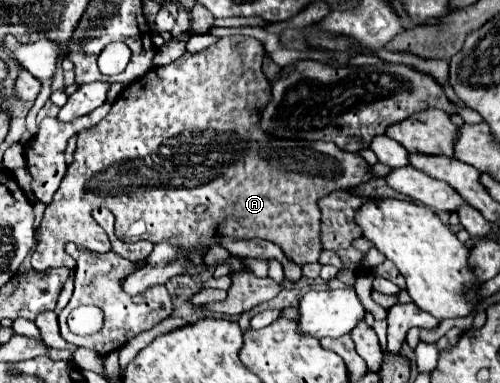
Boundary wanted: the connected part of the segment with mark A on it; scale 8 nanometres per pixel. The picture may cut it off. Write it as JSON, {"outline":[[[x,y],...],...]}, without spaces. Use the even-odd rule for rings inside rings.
{"outline":[[[230,35],[198,53],[186,51],[170,65],[152,67],[144,79],[130,83],[98,125],[78,133],[76,157],[68,165],[38,229],[38,243],[32,253],[34,271],[58,267],[74,269],[76,264],[67,262],[67,242],[96,253],[111,250],[106,232],[92,218],[92,195],[100,195],[102,207],[114,213],[116,235],[120,239],[170,243],[190,255],[206,247],[202,255],[206,265],[218,265],[230,259],[230,253],[220,245],[224,237],[268,239],[280,245],[284,255],[300,267],[318,261],[324,251],[320,243],[318,199],[332,191],[368,181],[372,177],[370,165],[358,153],[346,153],[328,141],[274,139],[264,133],[260,127],[260,113],[262,107],[270,103],[270,81],[262,73],[262,57],[264,49],[258,39]],[[288,197],[304,197],[304,201],[300,201],[300,205],[286,205],[290,203]]]}

